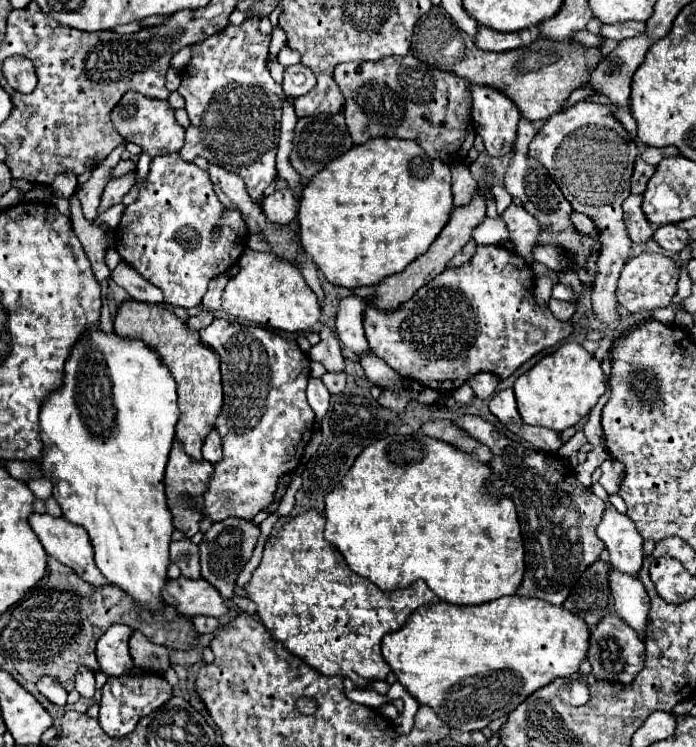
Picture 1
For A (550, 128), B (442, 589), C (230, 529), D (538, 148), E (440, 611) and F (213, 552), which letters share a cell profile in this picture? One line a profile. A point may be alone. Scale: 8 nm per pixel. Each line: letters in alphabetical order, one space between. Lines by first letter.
A D
B
C F
E

